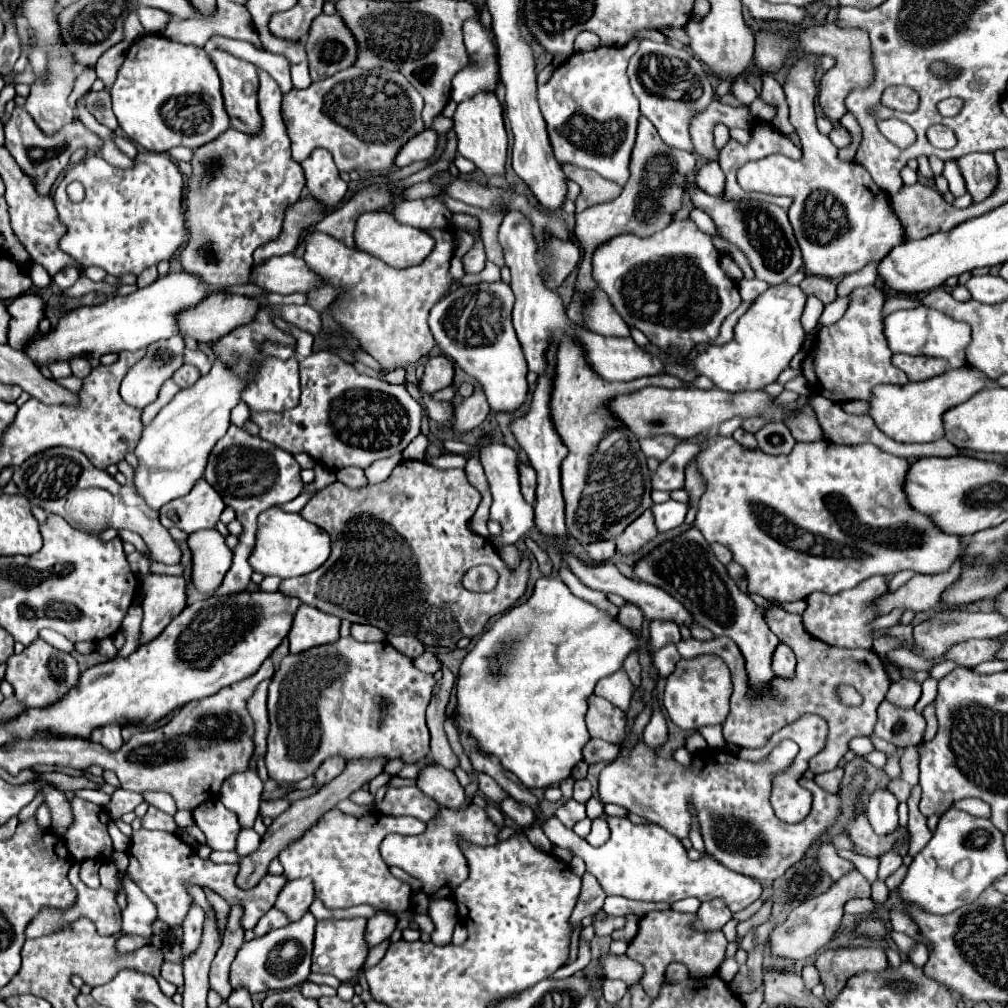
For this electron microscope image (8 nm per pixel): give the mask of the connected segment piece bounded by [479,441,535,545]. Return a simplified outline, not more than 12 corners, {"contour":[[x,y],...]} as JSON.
{"contour":[[497,441],[479,449],[491,485],[495,545],[535,529],[533,505],[519,491],[517,453]]}

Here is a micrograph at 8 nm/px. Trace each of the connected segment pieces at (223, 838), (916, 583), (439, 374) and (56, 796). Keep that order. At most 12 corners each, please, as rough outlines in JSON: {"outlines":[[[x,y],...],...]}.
{"outlines":[[[219,799],[193,811],[211,849],[235,851],[241,825]],[[961,559],[941,575],[915,575],[877,601],[881,615],[895,607],[929,611],[961,573]],[[431,357],[419,379],[421,393],[453,383],[453,363]],[[51,785],[39,793],[51,811],[51,831],[63,837],[73,821],[71,805]]]}

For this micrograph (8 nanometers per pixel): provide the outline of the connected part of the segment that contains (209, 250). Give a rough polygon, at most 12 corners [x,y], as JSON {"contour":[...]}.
{"contour":[[259,71],[263,131],[195,149],[183,269],[249,283],[305,187],[281,89]]}

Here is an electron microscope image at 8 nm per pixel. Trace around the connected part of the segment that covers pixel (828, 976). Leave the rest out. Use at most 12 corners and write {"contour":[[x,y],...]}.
{"contour":[[841,947],[815,959],[833,1001],[851,975],[885,971],[879,947]]}

